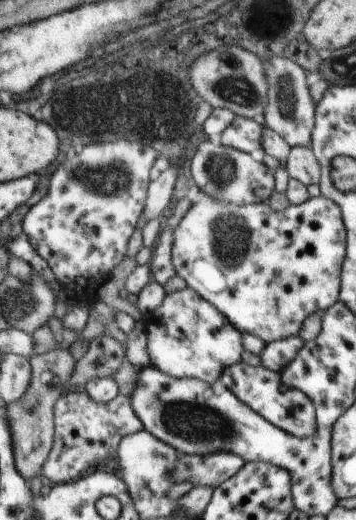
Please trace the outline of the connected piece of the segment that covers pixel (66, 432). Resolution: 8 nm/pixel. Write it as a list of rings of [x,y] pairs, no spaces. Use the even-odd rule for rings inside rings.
[[[67,389],[52,405],[53,442],[40,468],[41,475],[57,485],[74,481],[80,475],[100,465],[110,465],[116,459],[116,445],[126,435],[143,429],[143,422],[131,407],[129,397],[119,393],[108,403],[94,403],[84,390]]]

